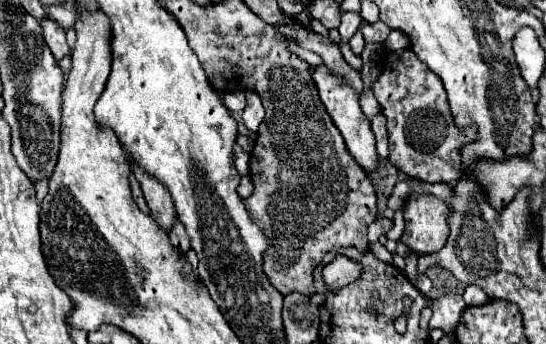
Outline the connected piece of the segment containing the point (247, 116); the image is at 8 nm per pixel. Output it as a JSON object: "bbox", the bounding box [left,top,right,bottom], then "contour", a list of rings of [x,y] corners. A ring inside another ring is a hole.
{"bbox":[242,89,264,133],"contour":[[[246,89],[244,93],[246,93],[246,109],[244,109],[242,119],[244,119],[244,125],[248,127],[248,131],[256,133],[262,119],[264,119],[264,107],[262,107],[262,101],[260,101],[256,91]]]}

